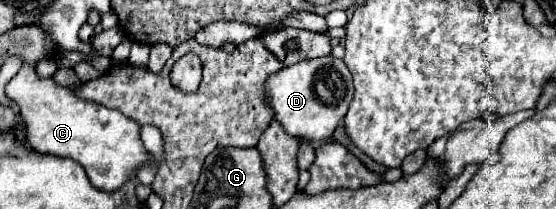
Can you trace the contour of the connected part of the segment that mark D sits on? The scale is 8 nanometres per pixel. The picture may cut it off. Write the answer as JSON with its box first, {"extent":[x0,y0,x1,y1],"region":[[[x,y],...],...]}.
{"extent":[267,56,353,142],"region":[[[323,56],[317,60],[297,62],[289,68],[285,66],[279,74],[273,74],[267,82],[267,94],[271,98],[275,118],[287,134],[307,142],[329,142],[353,100],[353,80],[343,60]]]}

